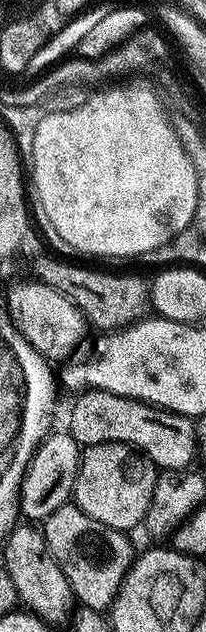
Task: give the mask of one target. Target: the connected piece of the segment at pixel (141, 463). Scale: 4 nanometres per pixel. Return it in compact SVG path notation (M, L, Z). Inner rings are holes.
M92 444L81 449L72 500L88 518L96 518L96 522L117 532L129 533L130 528L137 524L139 527L146 519L155 475L154 465L129 444Z

